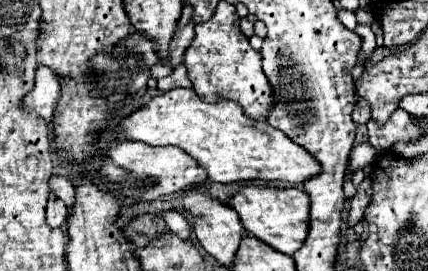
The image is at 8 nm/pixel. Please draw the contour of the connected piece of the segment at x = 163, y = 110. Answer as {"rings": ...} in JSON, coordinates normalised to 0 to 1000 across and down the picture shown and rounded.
{"rings":[[[416,321],[360,351],[336,395],[290,424],[276,476],[308,520],[332,520],[341,535],[411,535],[430,550],[481,624],[486,661],[509,675],[621,661],[706,683],[748,631],[743,594],[659,483],[631,469],[621,446],[575,432],[547,373],[514,358],[500,380],[481,380],[453,328]]]}

